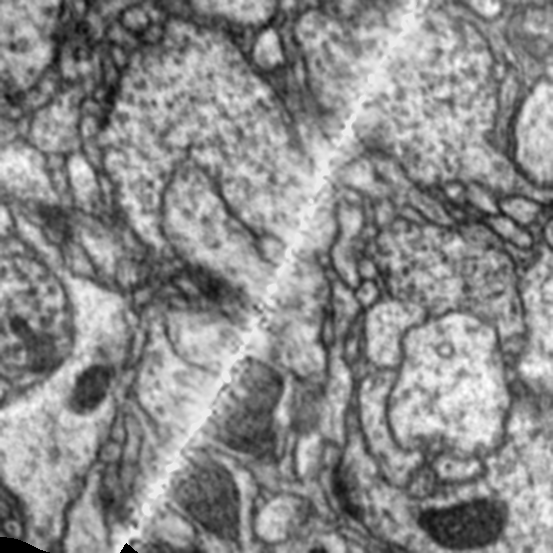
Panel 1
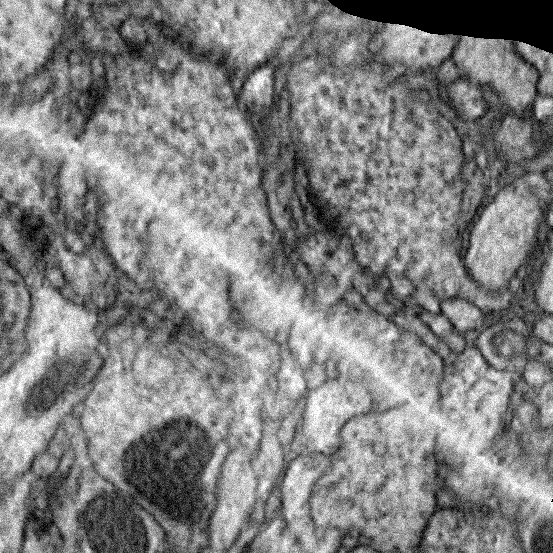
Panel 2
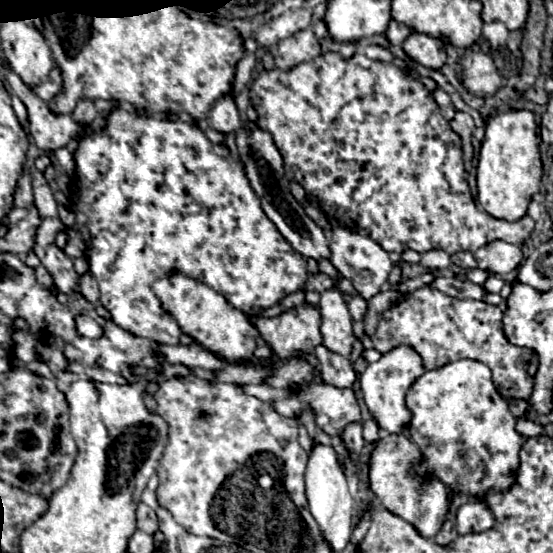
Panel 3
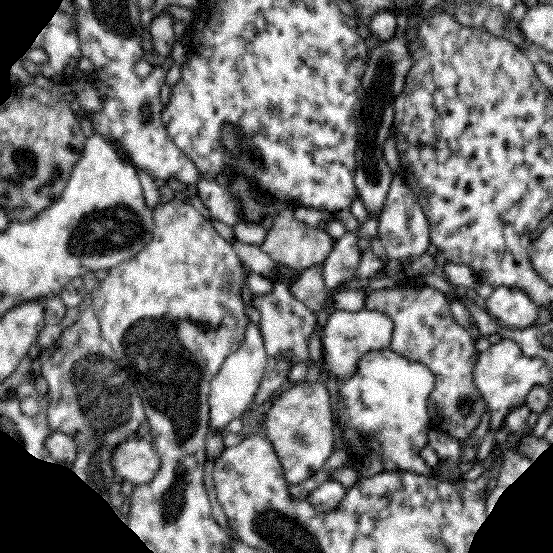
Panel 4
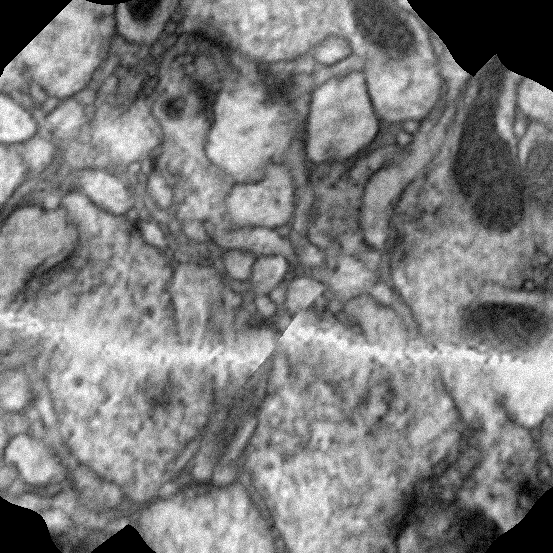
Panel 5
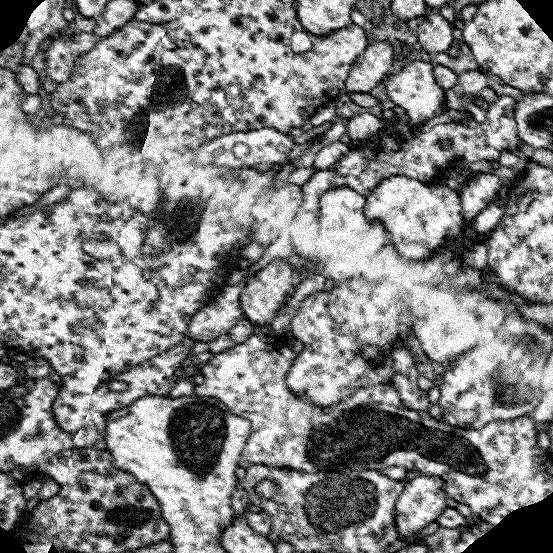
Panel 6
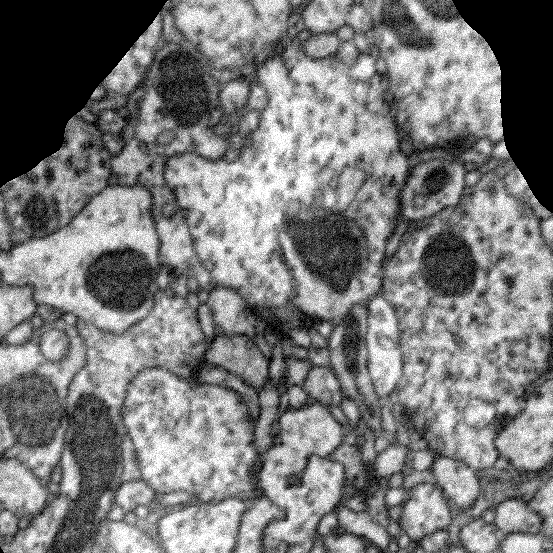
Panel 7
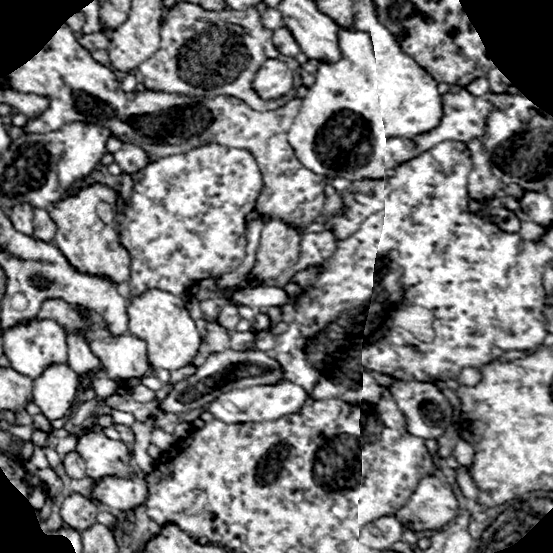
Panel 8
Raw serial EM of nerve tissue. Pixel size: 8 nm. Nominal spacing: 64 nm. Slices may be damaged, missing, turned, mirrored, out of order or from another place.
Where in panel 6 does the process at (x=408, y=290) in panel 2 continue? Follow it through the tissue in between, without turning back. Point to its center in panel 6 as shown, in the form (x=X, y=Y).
(x=321, y=117)

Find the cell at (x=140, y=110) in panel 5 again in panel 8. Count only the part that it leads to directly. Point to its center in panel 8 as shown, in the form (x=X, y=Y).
(x=103, y=458)

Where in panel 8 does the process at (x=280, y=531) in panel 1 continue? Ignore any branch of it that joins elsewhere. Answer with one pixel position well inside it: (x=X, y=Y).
(x=136, y=40)

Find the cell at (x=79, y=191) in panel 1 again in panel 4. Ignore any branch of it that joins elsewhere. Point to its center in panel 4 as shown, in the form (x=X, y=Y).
(x=161, y=28)

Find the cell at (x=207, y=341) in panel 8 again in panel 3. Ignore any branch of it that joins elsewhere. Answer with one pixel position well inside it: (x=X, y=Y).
(x=357, y=306)

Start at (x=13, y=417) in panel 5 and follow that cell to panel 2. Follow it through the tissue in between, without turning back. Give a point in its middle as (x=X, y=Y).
(x=448, y=72)

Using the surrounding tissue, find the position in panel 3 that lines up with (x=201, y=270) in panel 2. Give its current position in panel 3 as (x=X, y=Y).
(x=214, y=310)

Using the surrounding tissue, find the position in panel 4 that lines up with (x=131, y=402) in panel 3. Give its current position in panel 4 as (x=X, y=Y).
(x=131, y=196)

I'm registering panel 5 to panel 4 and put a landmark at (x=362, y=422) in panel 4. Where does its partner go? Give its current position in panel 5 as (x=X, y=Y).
(x=280, y=113)

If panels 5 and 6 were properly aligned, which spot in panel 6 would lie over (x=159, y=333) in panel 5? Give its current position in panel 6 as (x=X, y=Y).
(x=226, y=118)

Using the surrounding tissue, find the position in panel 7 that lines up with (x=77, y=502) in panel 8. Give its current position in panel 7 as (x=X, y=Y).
(x=473, y=533)

